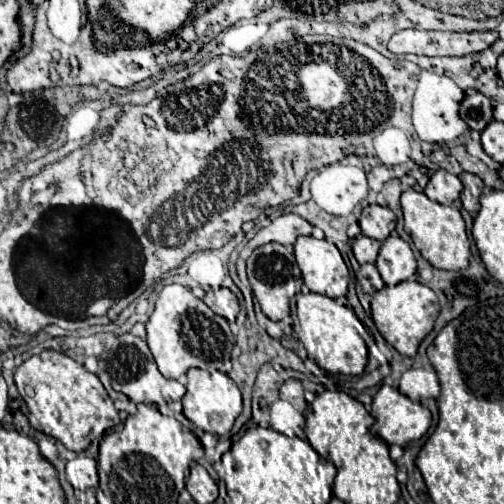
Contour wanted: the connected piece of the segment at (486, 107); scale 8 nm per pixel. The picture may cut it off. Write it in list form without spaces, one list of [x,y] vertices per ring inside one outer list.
[[[481,92],[467,94],[461,102],[461,118],[469,124],[471,130],[481,132],[493,120],[493,104]]]

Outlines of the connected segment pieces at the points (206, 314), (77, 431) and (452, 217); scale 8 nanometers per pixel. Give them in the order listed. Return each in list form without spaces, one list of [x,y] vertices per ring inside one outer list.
[[[181,284],[165,286],[155,302],[155,310],[147,320],[147,344],[165,378],[181,378],[189,368],[203,370],[231,370],[233,332],[223,316],[217,316],[203,300],[195,298],[189,288]]]
[[[43,350],[41,354],[25,360],[15,370],[15,386],[27,404],[31,426],[53,436],[77,454],[85,452],[93,438],[102,437],[109,428],[119,424],[119,412],[99,378],[87,372],[83,364],[61,352]]]
[[[411,188],[401,194],[401,208],[405,216],[405,232],[411,236],[415,248],[431,266],[441,270],[461,270],[469,266],[469,238],[463,216],[457,208],[437,204],[423,192],[419,194]]]

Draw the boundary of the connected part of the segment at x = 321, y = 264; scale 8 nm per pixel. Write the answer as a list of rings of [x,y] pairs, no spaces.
[[[299,236],[295,242],[295,258],[303,282],[311,292],[329,298],[341,298],[347,294],[349,270],[335,244],[315,240],[313,236]]]

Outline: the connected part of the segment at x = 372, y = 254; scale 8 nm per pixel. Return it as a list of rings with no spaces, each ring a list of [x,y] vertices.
[[[357,236],[353,240],[353,254],[355,254],[359,264],[375,262],[377,256],[379,256],[379,248],[381,248],[381,242],[367,238],[367,236]]]

